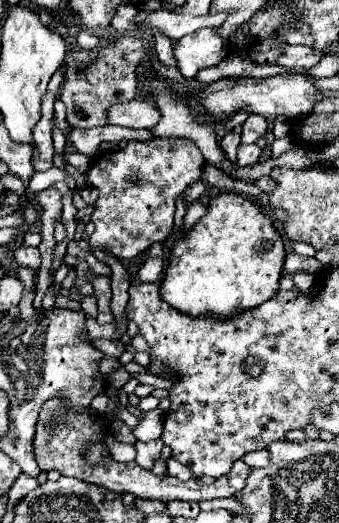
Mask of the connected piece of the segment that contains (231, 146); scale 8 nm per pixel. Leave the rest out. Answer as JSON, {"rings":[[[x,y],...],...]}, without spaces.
{"rings":[[[228,132],[228,134],[222,138],[222,142],[220,142],[220,146],[222,146],[224,152],[226,152],[226,156],[228,156],[232,162],[236,162],[238,144],[240,144],[240,134],[236,134],[236,132]]]}

